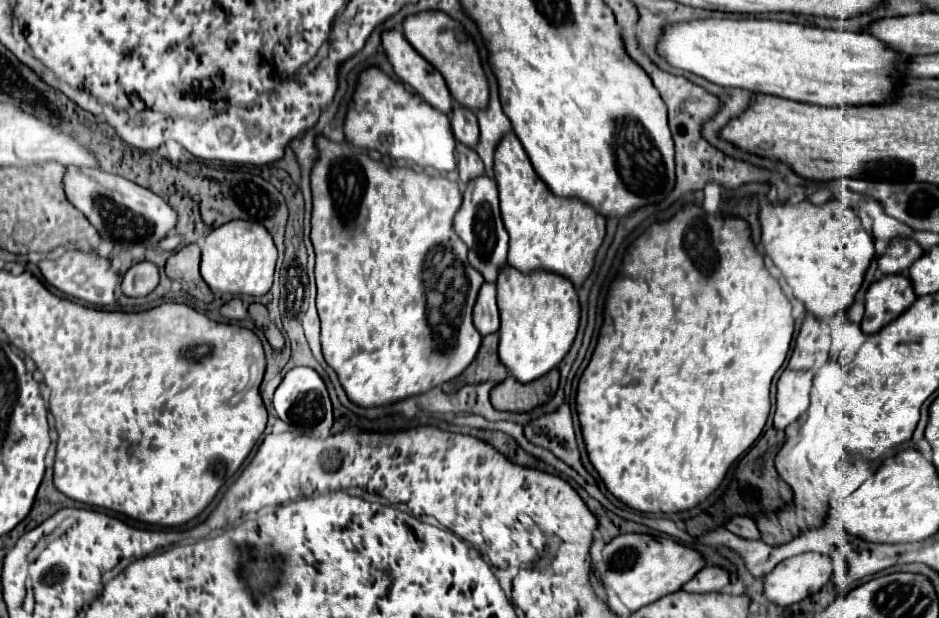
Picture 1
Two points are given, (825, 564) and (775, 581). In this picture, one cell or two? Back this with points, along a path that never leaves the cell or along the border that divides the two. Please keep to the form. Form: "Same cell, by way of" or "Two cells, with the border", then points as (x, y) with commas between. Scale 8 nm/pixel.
Same cell, by way of (786, 580)

